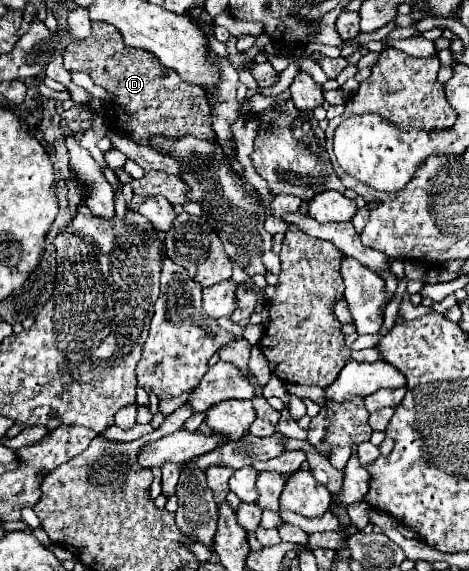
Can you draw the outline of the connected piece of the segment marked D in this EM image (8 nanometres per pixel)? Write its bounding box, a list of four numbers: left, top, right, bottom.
[63,22,217,146]

